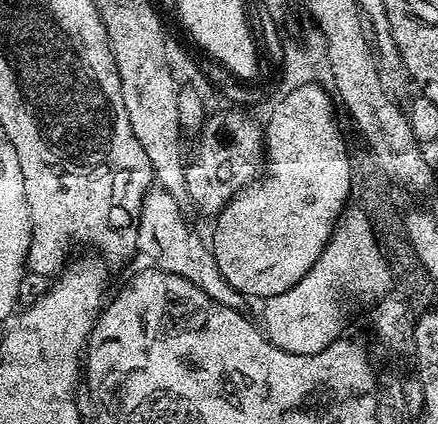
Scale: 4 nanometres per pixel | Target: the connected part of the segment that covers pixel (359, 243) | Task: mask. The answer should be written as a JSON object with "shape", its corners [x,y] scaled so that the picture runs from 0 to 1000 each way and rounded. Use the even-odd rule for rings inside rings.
{"shape":[[[811,481],[785,488],[753,566],[735,590],[733,604],[717,618],[715,632],[669,679],[635,691],[632,698],[603,705],[596,764],[607,795],[628,816],[669,837],[721,837],[751,811],[772,804],[781,790],[792,693],[854,705],[872,686],[870,665],[881,642],[877,601],[858,545],[854,552],[847,533],[852,533],[849,521],[838,514],[829,491],[820,491]]]}

